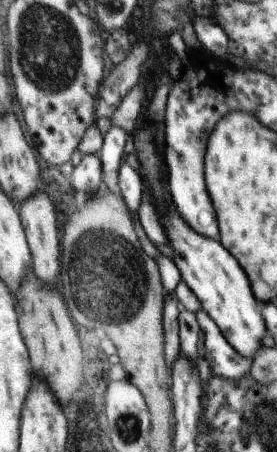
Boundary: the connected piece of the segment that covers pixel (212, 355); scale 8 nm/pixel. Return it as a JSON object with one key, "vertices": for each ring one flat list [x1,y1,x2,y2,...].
{"vertices":[[197,312,197,322,205,340,205,360,211,366,211,376,221,376,231,382,239,382,249,374,253,358,241,356,221,334,219,326,207,316,207,312]]}

